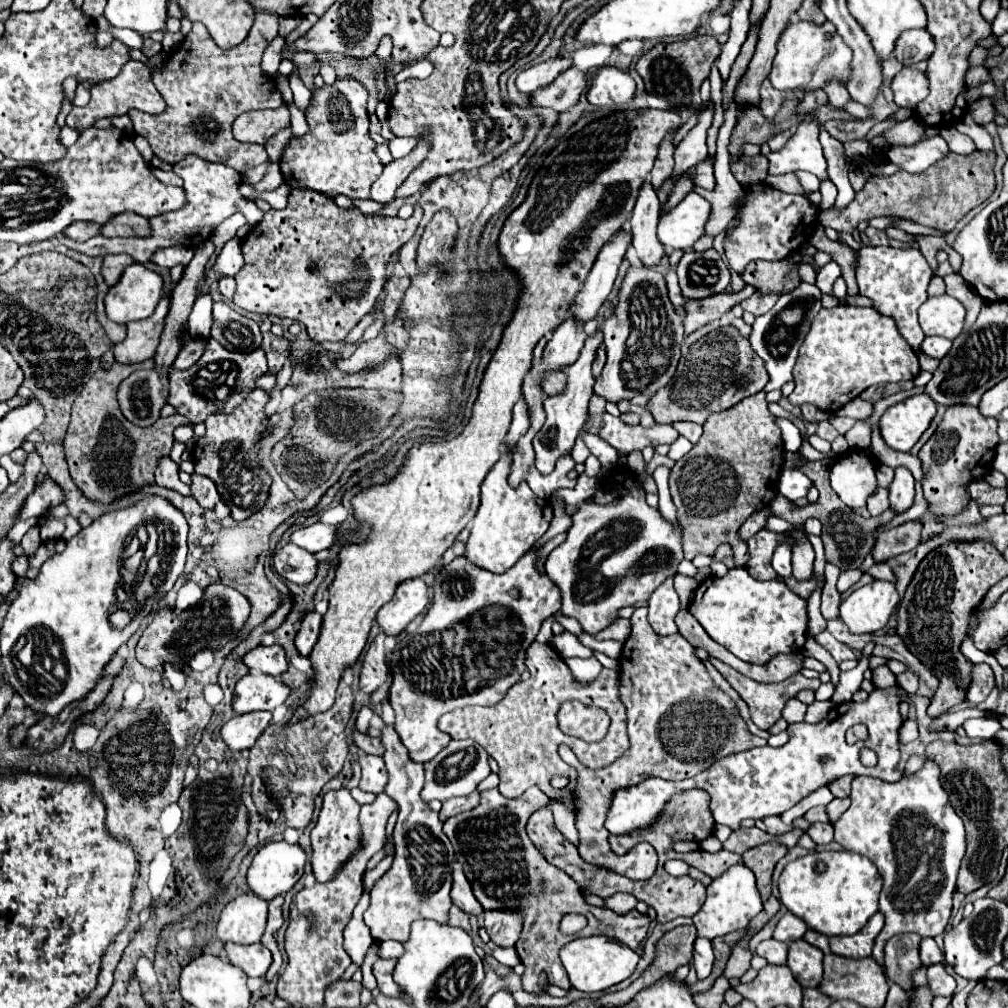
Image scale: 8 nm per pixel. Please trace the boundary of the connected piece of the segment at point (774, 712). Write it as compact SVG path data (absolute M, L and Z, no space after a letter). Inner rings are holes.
M711 658L711 664L725 676L725 680L729 680L729 684L739 692L739 696L749 704L751 718L755 726L761 730L769 730L781 718L781 712L787 700L793 698L799 690L803 688L817 690L821 684L819 680L805 678L803 674L795 674L789 680L779 682L779 684L761 684L739 674L731 666L715 658Z

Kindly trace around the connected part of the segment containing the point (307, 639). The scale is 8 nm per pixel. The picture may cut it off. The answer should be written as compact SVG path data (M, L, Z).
M317 612L305 614L301 630L297 632L297 638L295 638L295 646L297 646L301 656L309 656L311 654L317 638L319 638L319 632L321 632L321 620L323 618Z

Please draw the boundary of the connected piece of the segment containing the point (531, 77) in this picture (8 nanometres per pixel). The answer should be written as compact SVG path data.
M553 58L547 62L535 64L517 76L517 88L521 92L531 94L543 86L549 86L561 72L569 70L571 66L573 66L571 58Z

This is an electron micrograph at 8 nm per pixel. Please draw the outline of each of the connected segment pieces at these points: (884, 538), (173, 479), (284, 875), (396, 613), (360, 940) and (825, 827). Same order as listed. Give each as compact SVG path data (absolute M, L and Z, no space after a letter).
M915 520L905 522L897 528L885 530L877 536L877 544L873 548L873 560L887 562L889 558L909 552L919 544L919 538L921 538L921 524Z
M165 458L159 464L159 468L155 472L155 484L169 488L169 490L175 490L181 496L191 496L191 488L179 480L179 468L171 458Z
M285 840L269 842L255 854L247 872L247 884L257 896L273 900L297 884L305 862L307 854L299 844L287 844Z
M413 578L399 584L393 600L385 604L377 612L377 624L383 628L387 636L397 636L405 630L405 626L427 608L427 582L423 578Z
M365 892L362 894L362 897L353 911L352 918L343 932L343 948L347 950L351 962L357 964L357 966L363 964L364 957L373 944L370 930L363 921L363 913L370 904L369 896L370 894Z
M811 824L807 834L813 838L813 842L817 842L819 846L825 846L829 842L833 842L833 824Z

